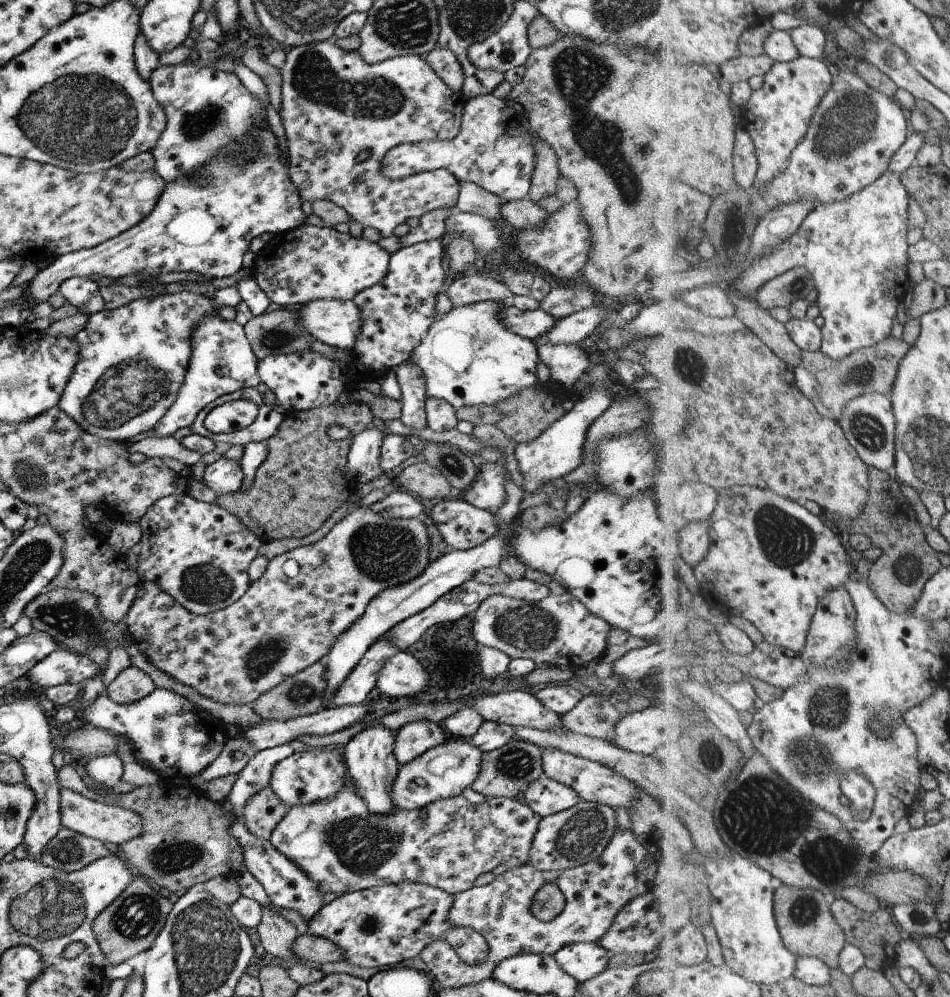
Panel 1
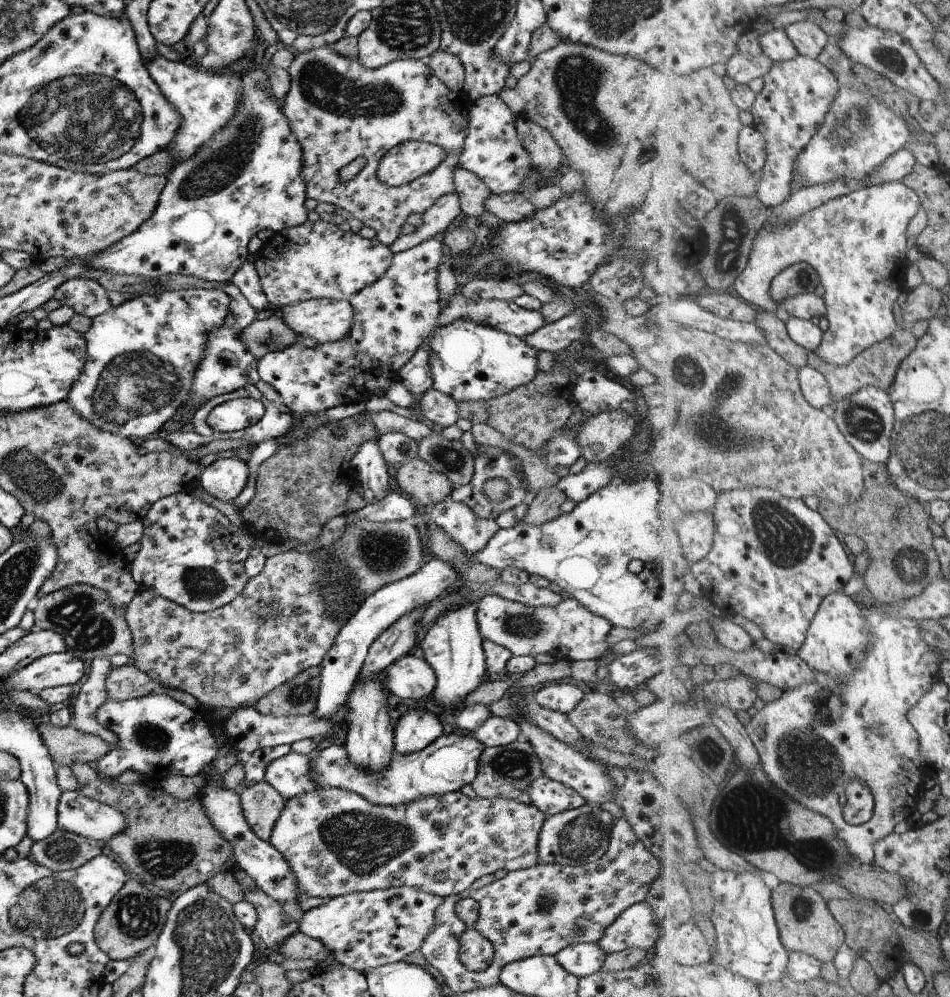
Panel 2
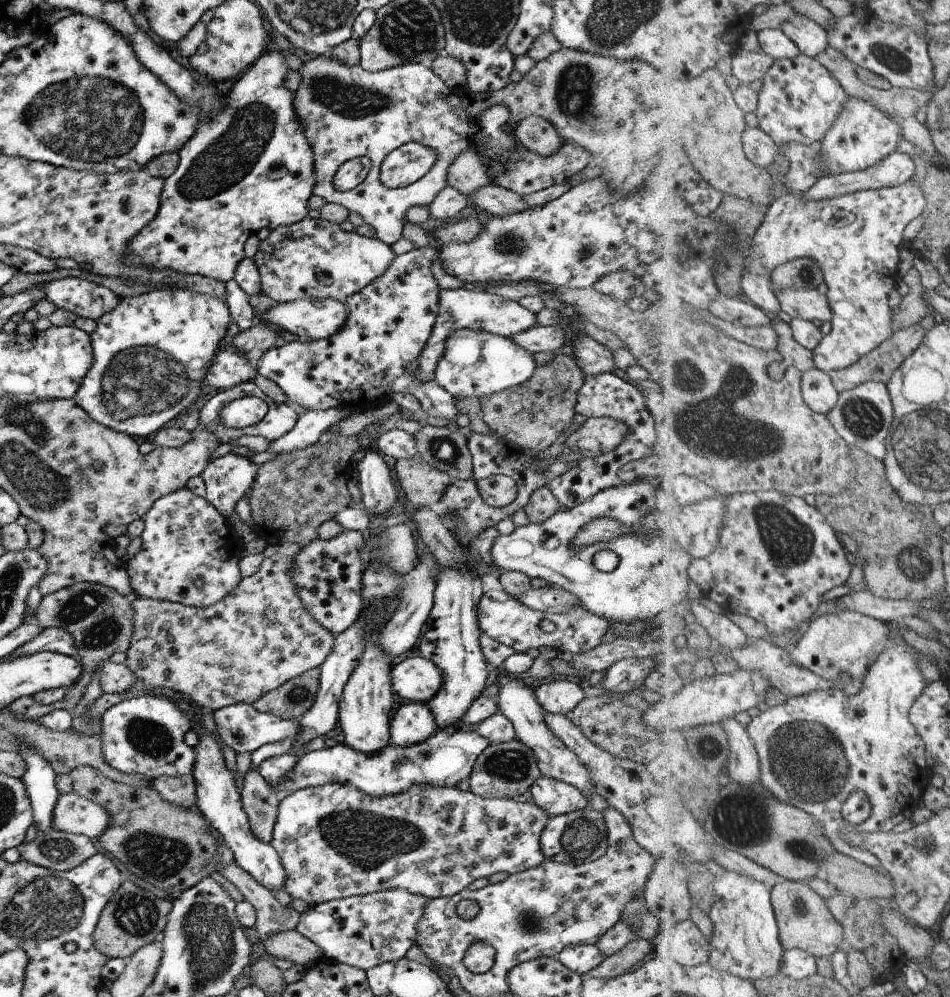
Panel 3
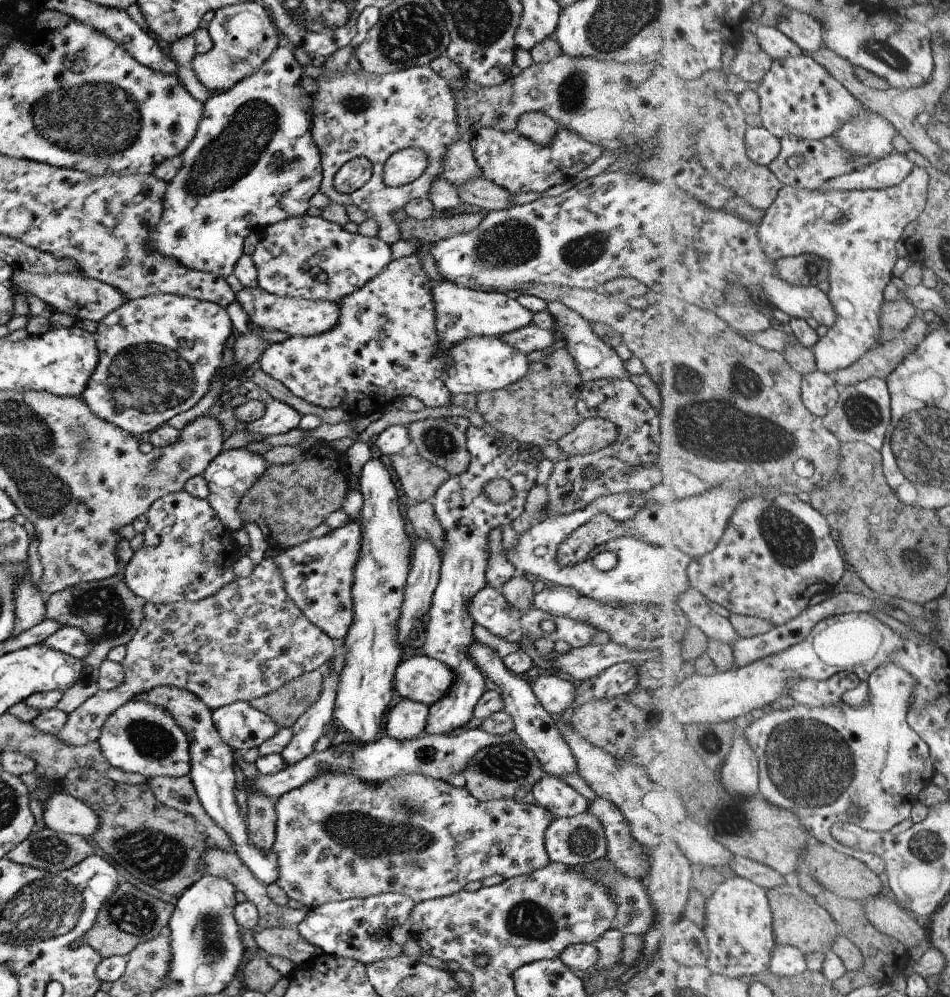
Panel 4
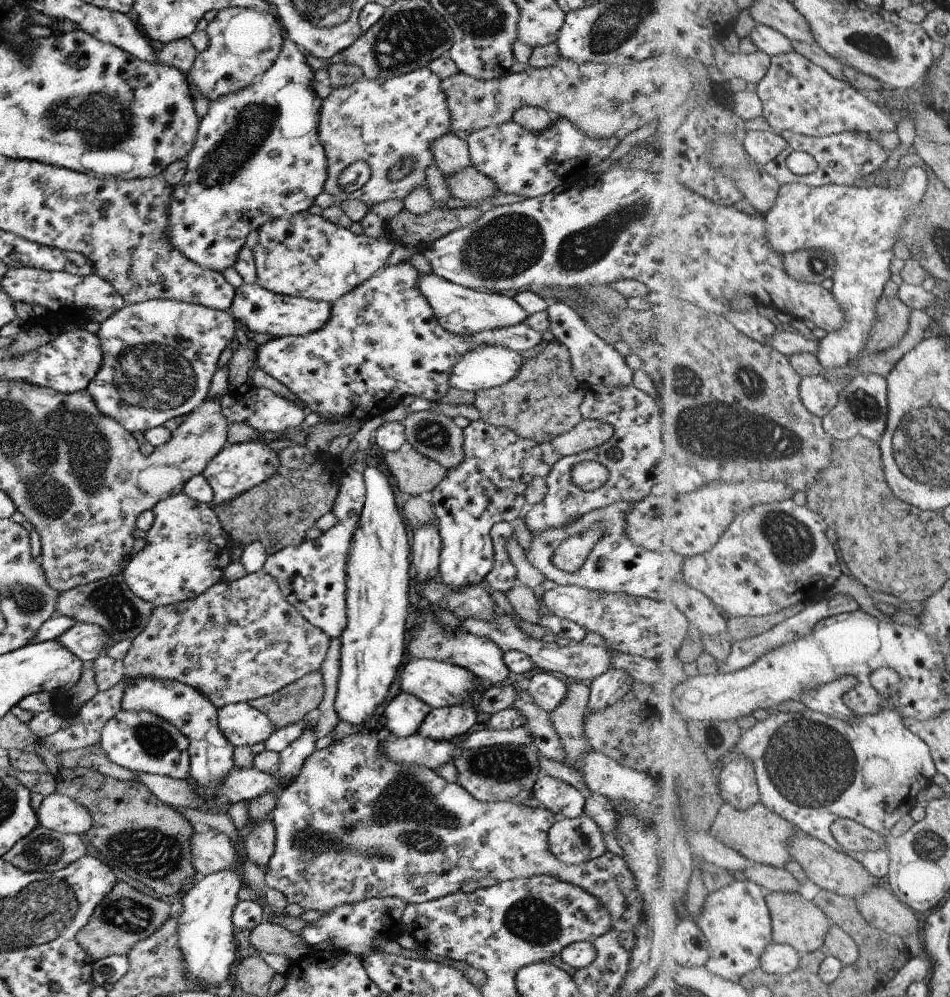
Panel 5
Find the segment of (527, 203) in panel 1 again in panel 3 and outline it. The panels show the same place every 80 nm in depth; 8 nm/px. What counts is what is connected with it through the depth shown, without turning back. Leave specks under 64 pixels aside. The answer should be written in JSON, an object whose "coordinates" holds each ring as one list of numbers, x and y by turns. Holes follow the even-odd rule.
{"coordinates":[[489,181,485,186,477,187,469,196,470,202,474,206,478,206,481,210,485,210,487,214,492,216,503,216,514,212,522,211,527,208,527,205,521,200,520,195,515,194,513,191,495,185]]}

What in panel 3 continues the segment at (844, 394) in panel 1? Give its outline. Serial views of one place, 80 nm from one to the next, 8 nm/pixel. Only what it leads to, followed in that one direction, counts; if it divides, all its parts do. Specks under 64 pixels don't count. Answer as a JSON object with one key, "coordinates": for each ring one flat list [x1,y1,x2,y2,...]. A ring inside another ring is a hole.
{"coordinates":[[919,323,897,330,891,338,882,342,874,351,863,356,855,364,841,370,835,369,829,372,834,380,834,385,842,393,843,391,854,389,867,381,881,381,887,384,894,372,921,346,927,333,928,331]]}

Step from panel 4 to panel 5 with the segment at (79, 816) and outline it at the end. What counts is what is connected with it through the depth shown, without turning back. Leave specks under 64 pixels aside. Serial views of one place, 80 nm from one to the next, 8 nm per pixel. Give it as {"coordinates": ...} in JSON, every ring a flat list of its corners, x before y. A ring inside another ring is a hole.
{"coordinates":[[57,792,43,797,35,814,39,825,59,834,83,836,92,823,85,807]]}

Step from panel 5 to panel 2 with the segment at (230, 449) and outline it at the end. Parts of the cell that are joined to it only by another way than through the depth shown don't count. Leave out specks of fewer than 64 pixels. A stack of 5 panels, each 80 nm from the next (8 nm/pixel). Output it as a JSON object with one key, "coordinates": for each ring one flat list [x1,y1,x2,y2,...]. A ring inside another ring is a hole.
{"coordinates":[[237,457,216,459,197,476,199,486,222,503,231,502,245,486,248,468]]}

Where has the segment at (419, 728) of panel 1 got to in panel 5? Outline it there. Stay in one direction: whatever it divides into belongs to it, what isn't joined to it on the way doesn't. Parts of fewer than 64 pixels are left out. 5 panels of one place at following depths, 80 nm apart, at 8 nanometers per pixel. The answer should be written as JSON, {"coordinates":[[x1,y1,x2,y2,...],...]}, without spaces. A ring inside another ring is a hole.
{"coordinates":[[399,693,384,708,384,724,389,736,408,737,416,730,432,708,411,693]]}

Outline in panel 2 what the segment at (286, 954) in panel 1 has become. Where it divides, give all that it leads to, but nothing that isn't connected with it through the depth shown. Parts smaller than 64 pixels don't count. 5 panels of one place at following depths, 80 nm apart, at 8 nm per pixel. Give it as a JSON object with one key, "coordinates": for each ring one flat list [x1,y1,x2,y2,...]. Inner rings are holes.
{"coordinates":[[261,889,243,891,243,899,253,905,257,918,255,932,267,948,276,950,276,946,290,934,298,930,298,922,292,919,288,911,281,909,282,904,267,896]]}

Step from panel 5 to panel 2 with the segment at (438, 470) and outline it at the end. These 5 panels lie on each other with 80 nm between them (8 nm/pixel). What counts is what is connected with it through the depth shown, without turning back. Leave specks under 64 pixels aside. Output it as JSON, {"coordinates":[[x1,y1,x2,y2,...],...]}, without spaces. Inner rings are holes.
{"coordinates":[[419,456,401,464,395,471,397,486,417,506,443,501,453,488,450,480]]}

